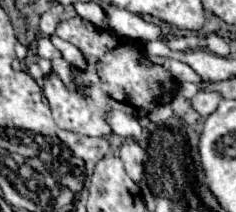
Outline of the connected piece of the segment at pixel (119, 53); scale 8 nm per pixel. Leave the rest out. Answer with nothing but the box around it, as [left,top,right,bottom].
[44,16,178,138]

